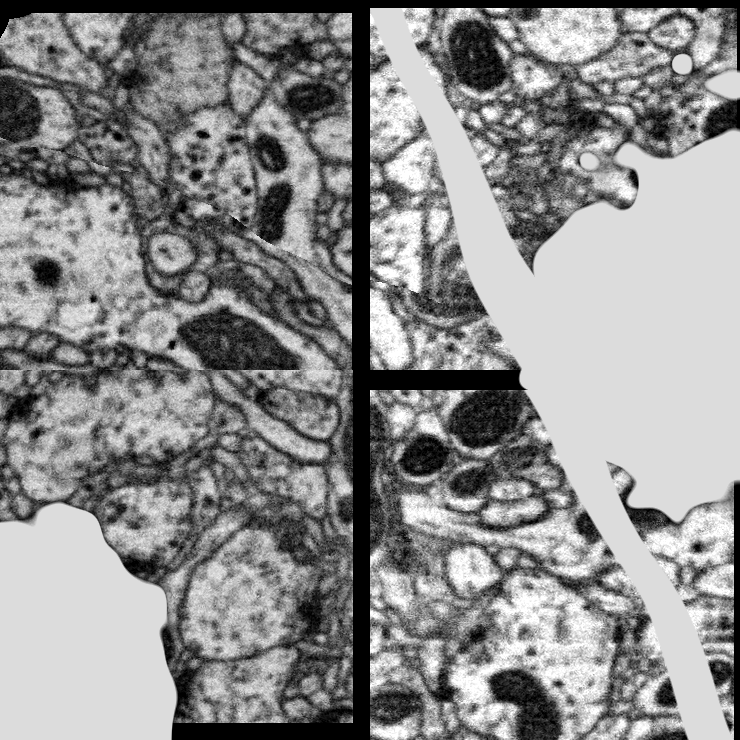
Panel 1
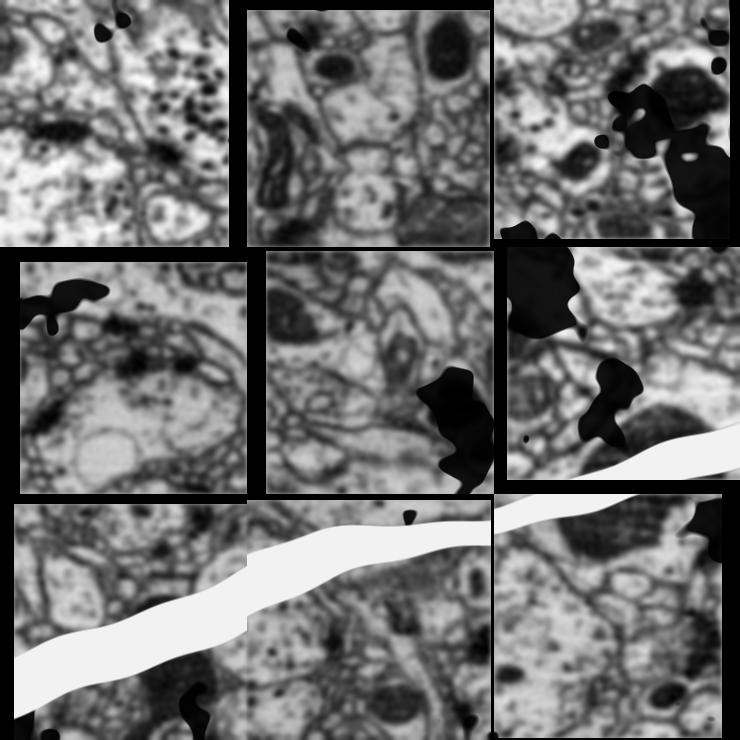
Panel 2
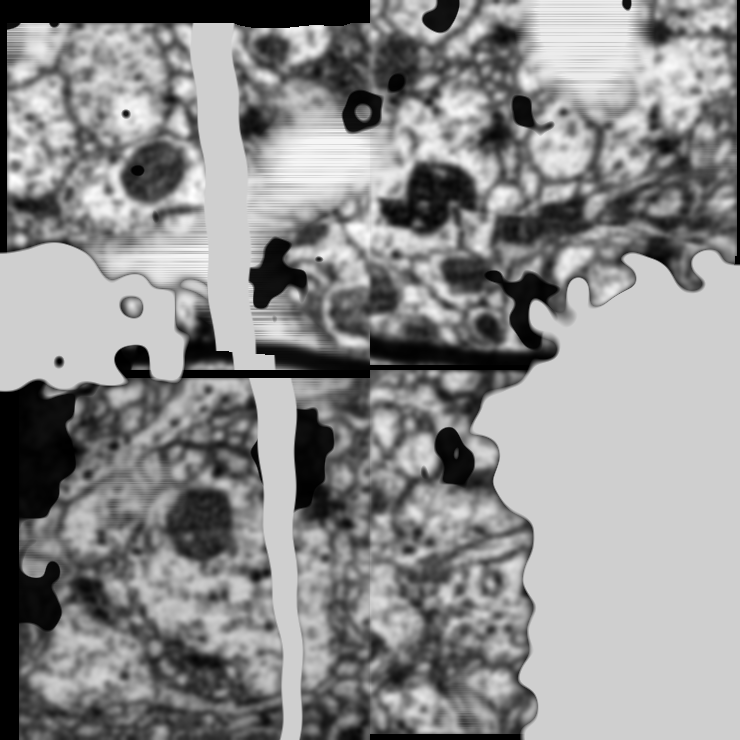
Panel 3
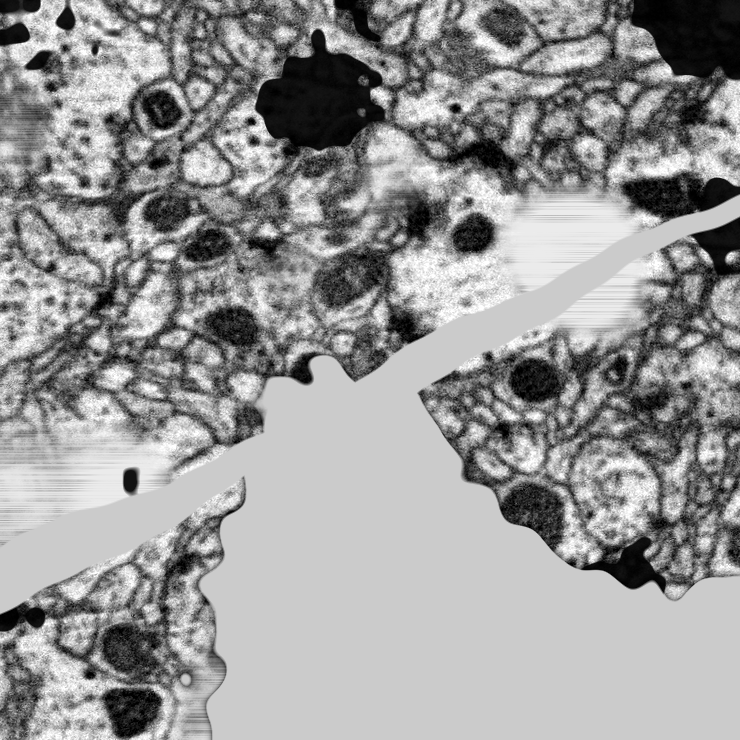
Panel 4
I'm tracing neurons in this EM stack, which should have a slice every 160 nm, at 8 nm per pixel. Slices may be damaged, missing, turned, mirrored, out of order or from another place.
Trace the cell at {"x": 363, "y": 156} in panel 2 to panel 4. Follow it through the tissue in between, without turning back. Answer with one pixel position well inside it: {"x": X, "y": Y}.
{"x": 435, "y": 11}

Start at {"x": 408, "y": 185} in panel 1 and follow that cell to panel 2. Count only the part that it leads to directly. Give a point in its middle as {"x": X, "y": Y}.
{"x": 449, "y": 168}

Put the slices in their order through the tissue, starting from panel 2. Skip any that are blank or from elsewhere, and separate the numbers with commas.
2, 1, 4, 3

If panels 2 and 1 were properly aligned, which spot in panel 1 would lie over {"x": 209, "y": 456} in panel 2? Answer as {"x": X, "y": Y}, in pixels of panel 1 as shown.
{"x": 180, "y": 458}

